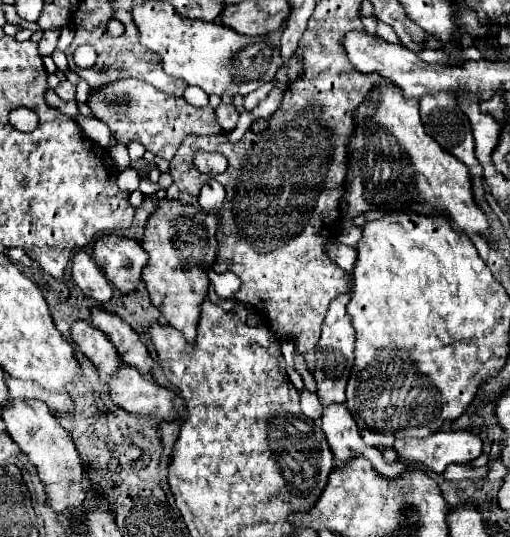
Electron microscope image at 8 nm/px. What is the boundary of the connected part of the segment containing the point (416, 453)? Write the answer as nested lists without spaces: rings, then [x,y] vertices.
[[[439,430],[427,438],[401,438],[393,444],[405,460],[425,464],[439,474],[443,474],[449,464],[471,464],[482,454],[482,446],[482,440],[471,430]]]

